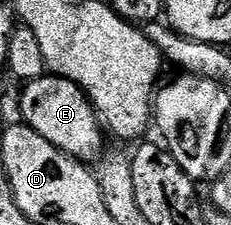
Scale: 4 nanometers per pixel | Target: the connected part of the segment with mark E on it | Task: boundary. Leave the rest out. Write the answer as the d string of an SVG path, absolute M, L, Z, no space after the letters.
M47 73L25 84L21 89L22 100L19 101L18 107L22 110L21 122L25 126L40 133L44 141L56 145L56 149L80 163L90 165L103 158L104 127L99 120L98 112L90 104L90 98L81 87L77 87L64 77Z

